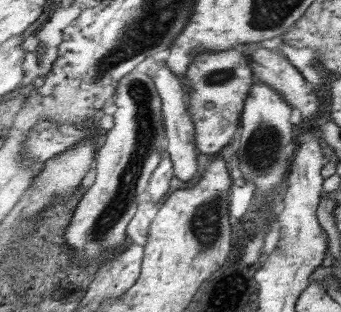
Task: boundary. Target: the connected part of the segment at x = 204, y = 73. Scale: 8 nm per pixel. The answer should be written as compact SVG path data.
M238 48L224 51L204 51L196 57L188 69L186 80L190 82L188 93L189 113L192 115L197 132L197 149L203 155L218 155L230 145L238 135L238 122L242 121L243 111L252 85L258 80L252 70L246 51Z

